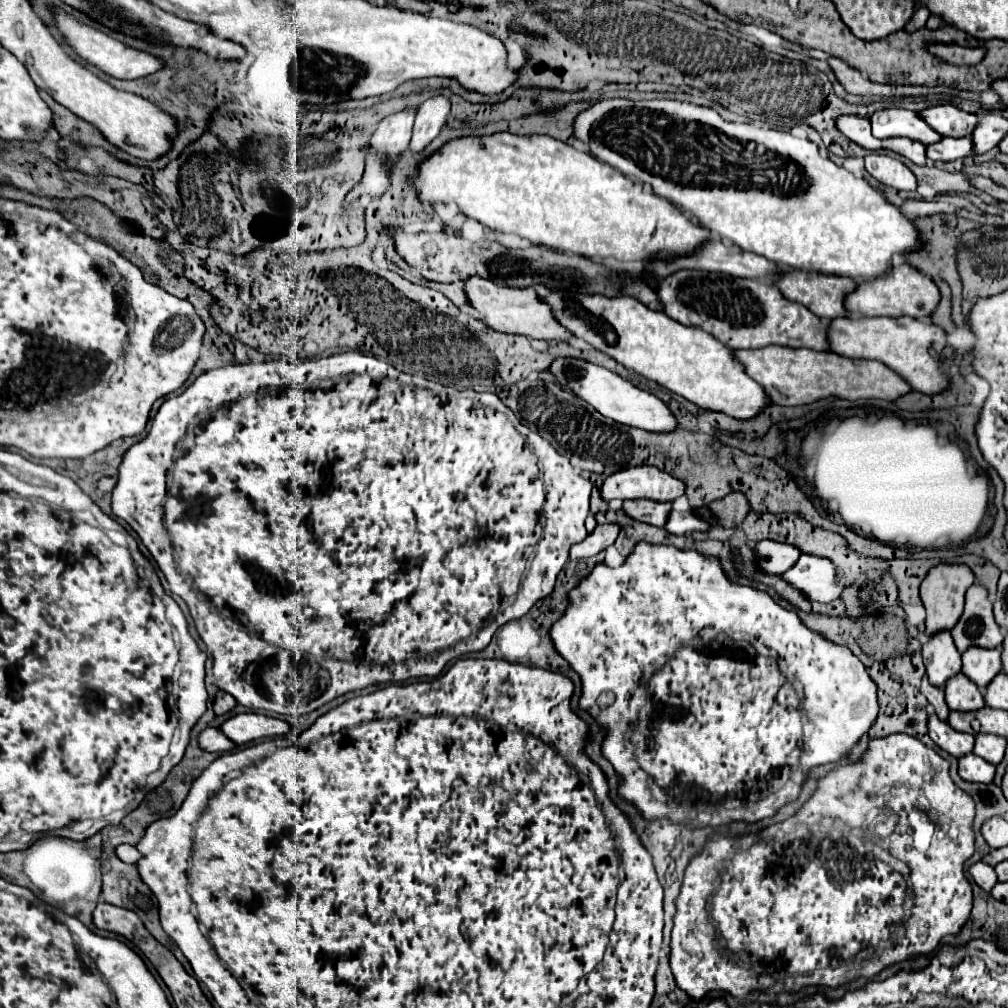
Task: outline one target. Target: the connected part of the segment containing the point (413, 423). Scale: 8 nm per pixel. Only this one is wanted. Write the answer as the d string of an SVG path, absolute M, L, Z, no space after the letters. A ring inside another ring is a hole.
M346 351L340 355L330 355L330 357L320 357L320 359L308 359L304 363L290 363L286 359L262 361L262 363L236 363L236 365L226 365L226 367L202 373L182 395L170 397L162 403L160 411L156 413L156 417L152 421L150 433L140 443L132 445L124 453L124 459L122 459L118 471L120 471L118 483L112 491L112 513L116 517L122 517L124 521L128 521L128 525L138 533L138 537L142 539L146 549L156 559L160 571L164 573L170 594L180 595L186 601L189 611L183 613L192 625L196 623L197 634L200 635L200 638L194 639L200 649L206 653L207 658L214 659L214 677L216 677L218 687L224 689L226 693L230 693L232 697L236 697L236 701L242 703L244 707L264 709L264 711L274 711L274 713L286 713L286 715L294 715L294 717L302 717L306 713L312 713L314 709L326 705L328 701L332 701L344 693L350 693L350 691L360 691L368 685L388 683L388 681L398 683L398 681L406 681L412 677L436 677L442 673L442 669L452 659L460 659L468 653L482 651L490 643L490 639L498 627L502 627L504 623L508 623L512 619L524 617L538 599L542 599L554 591L556 577L558 577L560 569L564 567L564 563L568 561L570 547L574 543L580 543L584 539L584 535L588 535L588 531L584 527L584 519L590 513L588 501L590 501L590 491L592 491L592 483L588 479L580 477L574 471L574 467L568 463L568 459L564 459L564 455L560 455L550 443L540 443L538 433L532 433L528 427L524 427L516 419L514 411L510 407L506 407L498 395L478 393L472 389L458 391L454 387L440 387L436 383L428 383L422 374L400 373L398 369L392 369L388 363L384 363L376 357L366 357L366 355L356 353L356 351ZM170 487L176 487L178 495L182 495L182 491L186 495L188 495L188 491L194 491L194 493L190 495L190 499L184 499L182 517L174 523L174 527L166 529L164 527L164 499L166 499Z

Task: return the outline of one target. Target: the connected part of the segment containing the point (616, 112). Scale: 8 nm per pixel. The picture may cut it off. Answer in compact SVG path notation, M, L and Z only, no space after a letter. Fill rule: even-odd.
M600 99L574 117L572 129L572 135L586 143L596 159L616 167L630 179L650 185L656 195L672 201L672 205L680 207L712 235L782 267L876 279L890 269L894 253L904 255L920 247L912 221L890 205L882 191L822 157L816 143L798 139L790 131L730 123L710 107L674 99Z

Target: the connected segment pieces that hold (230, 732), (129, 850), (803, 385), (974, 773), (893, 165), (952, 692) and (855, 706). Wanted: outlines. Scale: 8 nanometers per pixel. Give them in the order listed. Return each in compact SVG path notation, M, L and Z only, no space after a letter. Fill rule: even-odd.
M240 713L230 717L220 727L228 739L232 739L236 745L244 745L254 739L264 737L278 737L278 719L268 717L264 713Z
M122 843L116 847L116 855L124 861L124 863L136 863L140 859L140 851L134 847L134 845L128 845L128 843Z
M768 345L762 349L738 349L732 351L734 359L744 367L744 371L762 385L772 403L778 405L804 405L828 395L842 399L886 399L894 401L910 391L894 371L890 371L880 361L850 359L836 355L832 351L812 351L812 349L788 349L782 345Z
M968 753L958 757L958 773L964 781L972 783L992 783L994 777L994 765L986 763L984 759Z
M870 153L866 155L866 171L882 185L894 187L898 191L916 191L916 177L896 157L884 153Z
M962 673L954 675L954 679L948 679L944 693L946 693L946 703L950 709L976 711L976 709L984 707L980 689Z
M640 541L640 543L634 545L632 553L626 557L626 561L620 567L608 567L606 563L594 565L594 569L590 571L590 575L584 577L584 579L580 579L580 583L568 593L566 613L550 627L550 637L552 637L554 645L556 645L556 651L580 675L582 695L580 695L578 707L584 709L584 711L588 711L598 721L598 725L604 731L604 739L602 739L600 749L602 749L604 759L608 759L612 763L612 767L614 767L614 771L618 775L618 797L622 797L624 801L632 803L636 809L639 809L641 815L646 820L667 818L672 822L684 823L686 827L720 827L730 825L734 821L756 823L760 819L754 815L754 811L756 811L756 807L760 803L764 803L764 801L770 799L770 801L776 801L776 805L780 807L782 803L790 803L790 799L792 801L798 799L802 783L806 781L808 772L812 767L826 765L827 763L838 763L842 757L848 755L848 751L860 741L860 737L864 733L868 733L868 729L876 721L876 715L878 715L878 709L880 709L880 705L878 705L878 685L872 681L872 677L866 673L866 667L860 663L860 659L850 649L846 649L842 645L836 645L830 639L824 639L820 633L808 629L794 609L790 609L790 611L784 609L766 591L760 591L760 589L746 587L746 585L730 581L726 577L724 569L722 569L722 563L720 563L718 557L702 555L696 549L684 551L684 549L678 549L674 545L654 545L654 543ZM704 627L712 627L712 631L716 631L718 643L728 649L692 647L692 645L689 645L692 644L694 637ZM790 673L796 673L796 677L804 685L804 695L806 695L804 697L806 725L804 725L804 713L802 713L802 707L800 707L800 701L798 701L798 693L796 693L796 689L794 689L794 685L792 685L792 681L790 680ZM604 691L612 691L614 693L612 707L600 707L598 705L598 697ZM646 775L648 775L648 783L652 787L652 793L656 795L656 799L658 800L652 797L650 789L646 787Z

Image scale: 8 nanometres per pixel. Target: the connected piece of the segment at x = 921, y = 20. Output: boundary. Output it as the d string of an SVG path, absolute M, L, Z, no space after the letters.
M922 7L917 8L915 14L910 19L910 21L905 26L905 31L908 33L913 33L916 30L925 27L928 18L930 17L930 11Z

